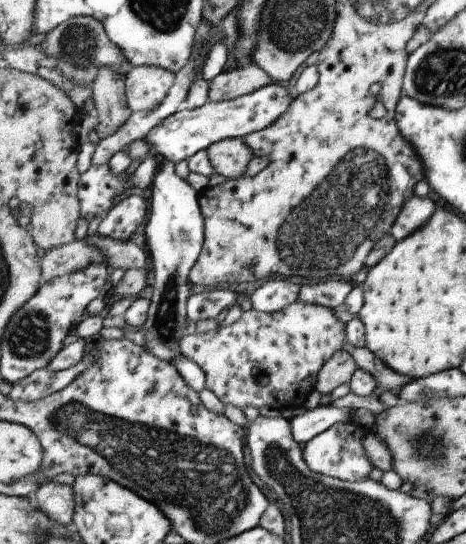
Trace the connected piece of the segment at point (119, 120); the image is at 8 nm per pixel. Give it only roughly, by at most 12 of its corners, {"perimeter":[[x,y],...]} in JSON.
{"perimeter":[[99,68],[92,90],[100,139],[132,115],[125,75]]}

